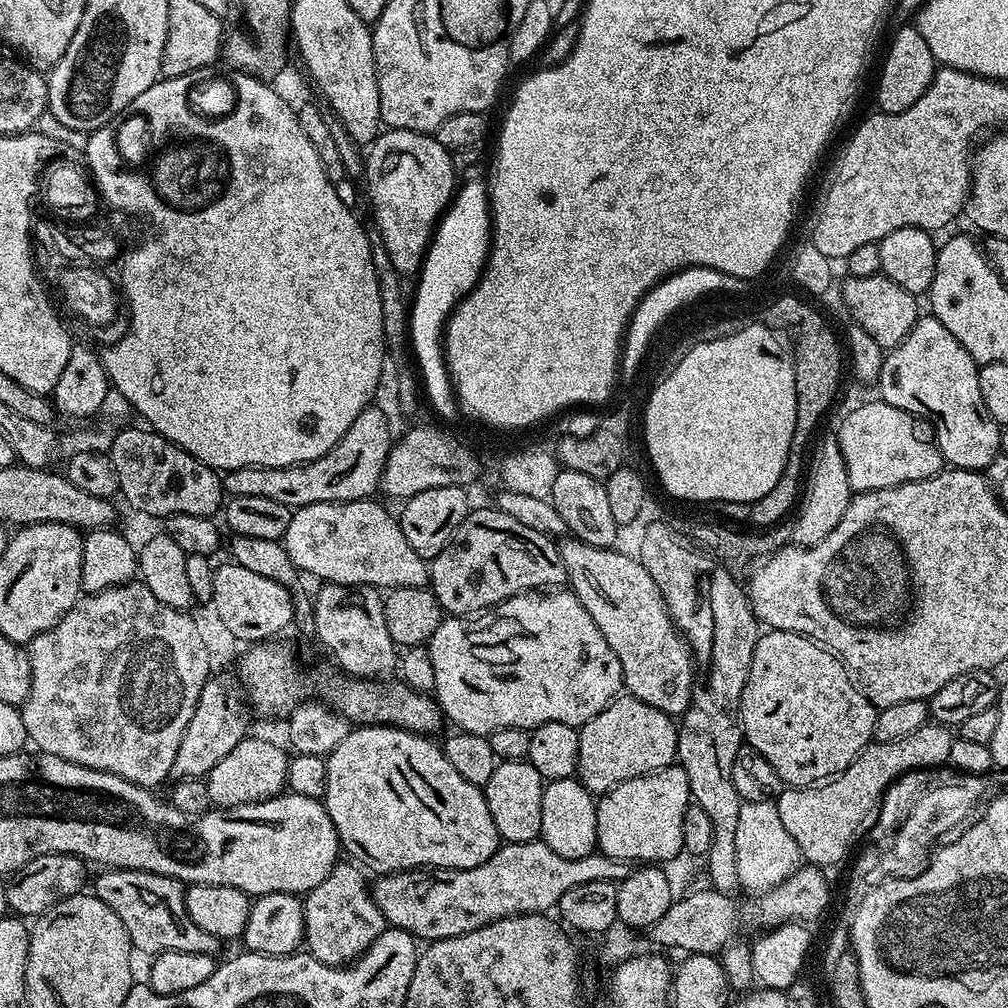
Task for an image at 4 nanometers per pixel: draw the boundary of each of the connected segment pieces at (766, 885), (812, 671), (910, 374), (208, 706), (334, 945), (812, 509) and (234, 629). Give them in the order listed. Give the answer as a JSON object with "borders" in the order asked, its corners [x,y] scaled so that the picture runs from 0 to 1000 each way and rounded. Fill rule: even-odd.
{"borders":[[[[765,794],[735,797],[728,841],[734,878],[746,887],[757,887],[770,881],[790,864],[796,853],[790,834],[781,826],[770,797]]],[[[762,625],[748,641],[744,669],[734,693],[736,730],[776,772],[783,782],[800,782],[838,766],[855,743],[866,737],[865,725],[871,703],[853,688],[842,666],[820,643],[792,627]]],[[[918,312],[910,316],[897,338],[878,352],[871,393],[883,403],[899,407],[906,415],[914,413],[922,417],[927,439],[943,463],[979,466],[984,455],[993,451],[993,422],[974,399],[971,370],[968,357],[958,351],[958,343],[954,343],[929,313]]],[[[207,670],[200,681],[192,712],[188,712],[188,720],[185,720],[185,728],[181,728],[177,748],[173,748],[170,769],[175,772],[205,771],[206,766],[212,764],[212,760],[216,760],[216,756],[220,756],[220,752],[224,752],[224,748],[228,748],[228,744],[247,729],[246,710],[248,702],[235,672]]],[[[334,855],[327,867],[301,890],[304,943],[328,960],[352,954],[383,920],[379,903],[375,903],[369,890],[366,874],[361,874],[362,866],[352,856],[341,856]]],[[[832,436],[817,437],[810,444],[810,449],[804,452],[800,464],[800,487],[793,493],[794,509],[790,517],[784,520],[786,526],[785,539],[796,544],[807,544],[831,518],[835,518],[835,510],[839,510],[839,502],[846,494],[843,474],[839,474],[839,458],[835,454]]],[[[225,558],[212,566],[212,585],[209,598],[223,614],[224,622],[237,637],[266,637],[281,625],[290,614],[290,587],[276,577],[260,573],[231,558]]]]}

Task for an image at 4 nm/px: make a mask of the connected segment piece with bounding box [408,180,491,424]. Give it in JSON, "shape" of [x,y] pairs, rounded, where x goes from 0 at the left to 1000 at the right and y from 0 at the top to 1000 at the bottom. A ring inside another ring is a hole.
{"shape":[[[468,179],[453,188],[448,201],[441,207],[430,231],[421,261],[415,272],[417,280],[405,312],[405,337],[408,350],[415,359],[420,390],[427,397],[430,407],[439,420],[457,412],[457,404],[451,390],[448,372],[444,367],[439,343],[439,331],[452,303],[472,284],[487,245],[487,207],[483,182]]]}

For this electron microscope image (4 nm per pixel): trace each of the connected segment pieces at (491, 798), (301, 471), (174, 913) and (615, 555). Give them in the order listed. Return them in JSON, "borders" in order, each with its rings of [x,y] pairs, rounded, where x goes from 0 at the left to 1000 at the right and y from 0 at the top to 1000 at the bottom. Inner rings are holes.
{"borders":[[[[497,754],[492,759],[486,776],[478,779],[482,800],[486,800],[486,812],[494,823],[497,834],[505,837],[521,837],[537,832],[538,792],[542,775],[523,754]]],[[[366,403],[351,415],[347,427],[339,431],[337,438],[326,448],[319,450],[319,454],[310,456],[307,460],[293,460],[291,464],[257,464],[256,462],[240,462],[231,468],[221,469],[222,486],[227,493],[259,492],[269,494],[271,498],[280,498],[280,502],[296,505],[300,502],[327,498],[332,500],[338,496],[363,496],[377,483],[377,471],[381,468],[381,454],[383,439],[381,440],[381,409],[374,403]]],[[[103,863],[95,873],[93,887],[125,919],[132,941],[136,945],[147,944],[148,949],[158,944],[188,944],[214,948],[220,935],[212,927],[204,927],[197,919],[192,919],[188,907],[183,898],[184,878],[171,869],[162,869],[156,865],[132,865],[130,863]]],[[[570,534],[557,535],[554,543],[558,562],[562,562],[563,578],[566,586],[570,587],[577,601],[581,601],[581,609],[589,613],[589,621],[597,625],[597,633],[601,633],[605,645],[613,649],[613,657],[617,657],[619,683],[622,689],[657,704],[662,710],[674,711],[683,703],[683,698],[687,695],[688,652],[683,636],[676,631],[671,624],[671,619],[665,613],[659,593],[648,573],[635,560],[634,555],[615,550],[608,543],[585,542]]]]}

